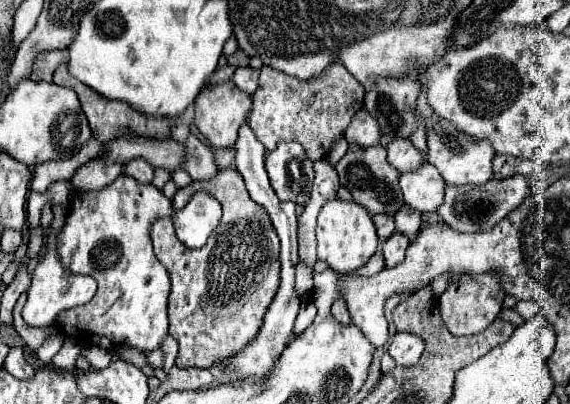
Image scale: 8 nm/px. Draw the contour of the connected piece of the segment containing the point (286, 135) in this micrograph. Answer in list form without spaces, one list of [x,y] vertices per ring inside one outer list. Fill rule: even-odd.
[[[336,63],[330,65],[326,73],[322,71],[320,77],[310,81],[298,81],[296,77],[264,65],[252,99],[254,103],[248,125],[256,139],[268,151],[276,149],[280,141],[298,141],[306,149],[306,155],[314,161],[326,157],[334,139],[344,135],[352,115],[362,107],[364,89],[342,65]]]

